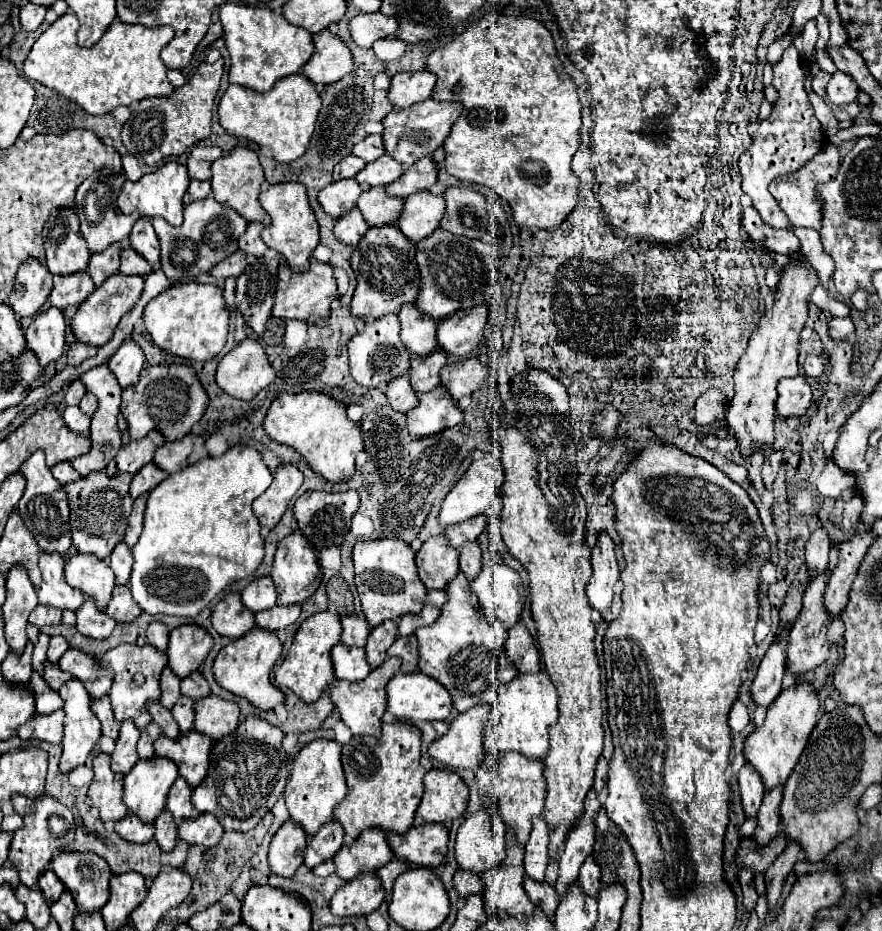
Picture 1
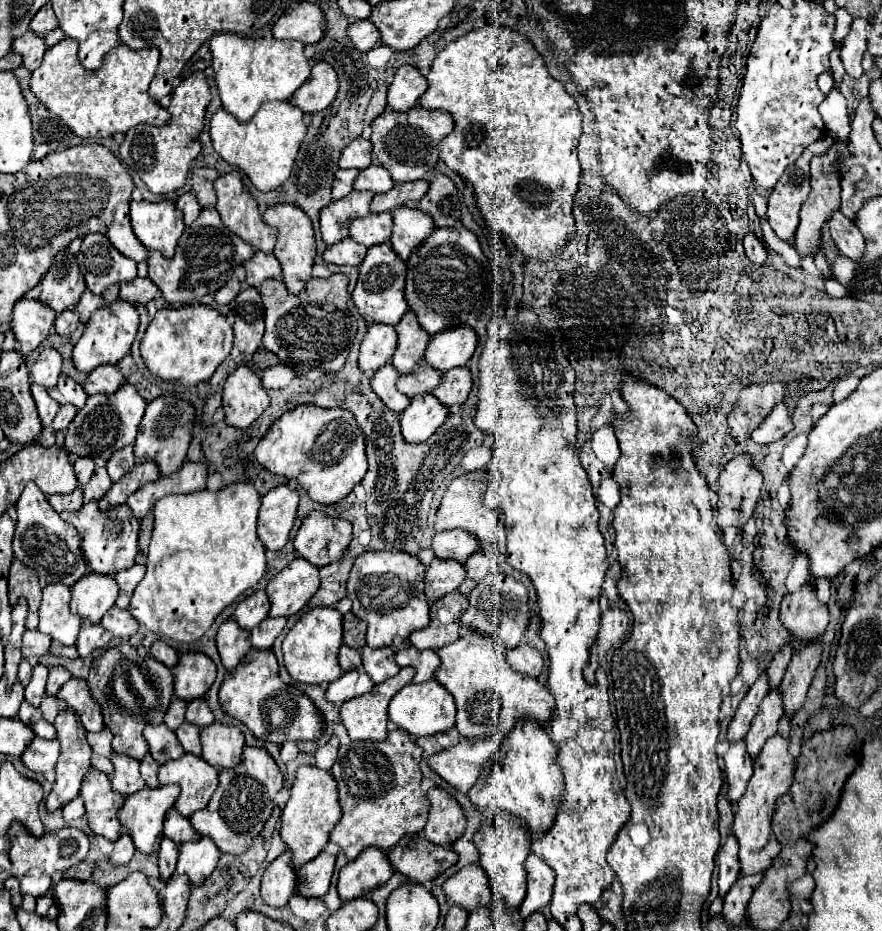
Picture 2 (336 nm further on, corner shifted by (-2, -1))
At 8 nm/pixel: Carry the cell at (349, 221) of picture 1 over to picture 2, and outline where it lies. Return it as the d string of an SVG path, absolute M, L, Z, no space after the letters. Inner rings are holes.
M351 238L341 240L339 244L333 244L331 248L325 250L323 260L327 264L337 264L337 266L359 266L365 258L367 248L363 248L363 244L355 244Z

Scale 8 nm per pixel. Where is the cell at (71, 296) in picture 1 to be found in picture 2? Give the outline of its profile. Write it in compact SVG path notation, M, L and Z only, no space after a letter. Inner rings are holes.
M75 310L63 312L63 316L57 316L55 320L55 332L65 338L69 338L77 326L79 326L79 316L75 316Z

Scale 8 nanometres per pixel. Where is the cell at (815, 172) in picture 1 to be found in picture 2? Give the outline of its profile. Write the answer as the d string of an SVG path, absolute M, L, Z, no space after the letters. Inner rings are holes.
M823 136L817 142L813 142L809 148L805 148L805 152L801 154L801 158L795 164L791 164L787 168L787 172L783 172L783 176L779 178L779 182L771 190L769 200L767 200L767 222L771 224L771 228L777 234L777 238L791 240L795 236L795 230L799 226L799 210L801 210L805 198L809 196L809 190L811 190L809 188L809 160L815 154L819 156L819 154L827 152L827 148L831 148L831 144L833 144L833 138L831 136Z

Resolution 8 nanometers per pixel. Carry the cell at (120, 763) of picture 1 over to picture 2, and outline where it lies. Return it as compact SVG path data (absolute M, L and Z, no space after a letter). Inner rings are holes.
M117 752L113 756L113 774L111 774L111 786L121 796L131 796L145 788L143 778L139 774L139 762L131 760L129 756L119 756Z

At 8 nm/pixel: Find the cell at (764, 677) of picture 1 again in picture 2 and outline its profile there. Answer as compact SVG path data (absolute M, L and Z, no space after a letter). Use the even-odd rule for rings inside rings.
M735 742L725 754L725 782L727 782L727 800L731 806L745 794L747 782L753 774L753 762L747 756L745 742Z

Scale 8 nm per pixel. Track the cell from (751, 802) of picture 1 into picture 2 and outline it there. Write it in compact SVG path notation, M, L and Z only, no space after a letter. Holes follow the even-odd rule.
M731 836L717 854L717 860L719 860L719 896L725 896L737 880L737 874L739 874L737 852L739 852L739 844L735 844L735 838Z

